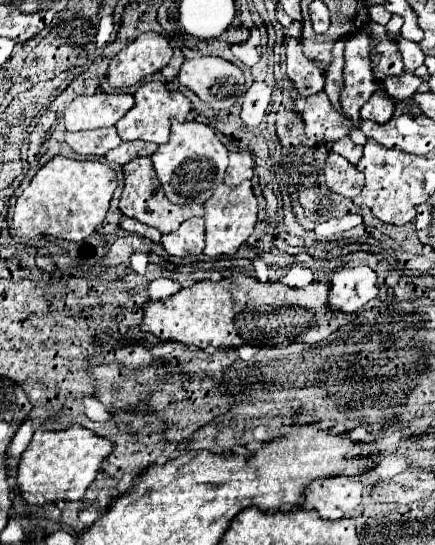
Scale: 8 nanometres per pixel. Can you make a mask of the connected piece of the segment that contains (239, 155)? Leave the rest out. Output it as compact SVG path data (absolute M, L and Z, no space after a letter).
M233 152L229 156L229 166L225 172L225 184L239 186L243 180L253 178L253 158L251 152Z

